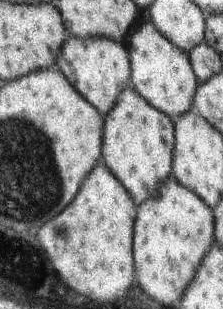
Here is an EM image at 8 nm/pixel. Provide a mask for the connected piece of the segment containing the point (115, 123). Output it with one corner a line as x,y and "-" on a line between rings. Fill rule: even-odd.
132,85
125,88
119,101
110,110
105,119
105,134
103,145
102,162
107,168
127,187
135,202
143,204
152,195
158,193
162,183
173,175
175,153
175,121
171,116
155,108
147,99

